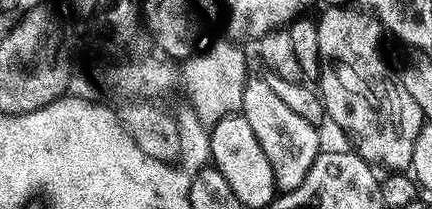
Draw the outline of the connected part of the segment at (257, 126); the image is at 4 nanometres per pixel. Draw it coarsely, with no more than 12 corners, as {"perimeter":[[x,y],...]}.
{"perimeter":[[248,77],[241,109],[280,193],[305,179],[318,127],[264,77]]}

